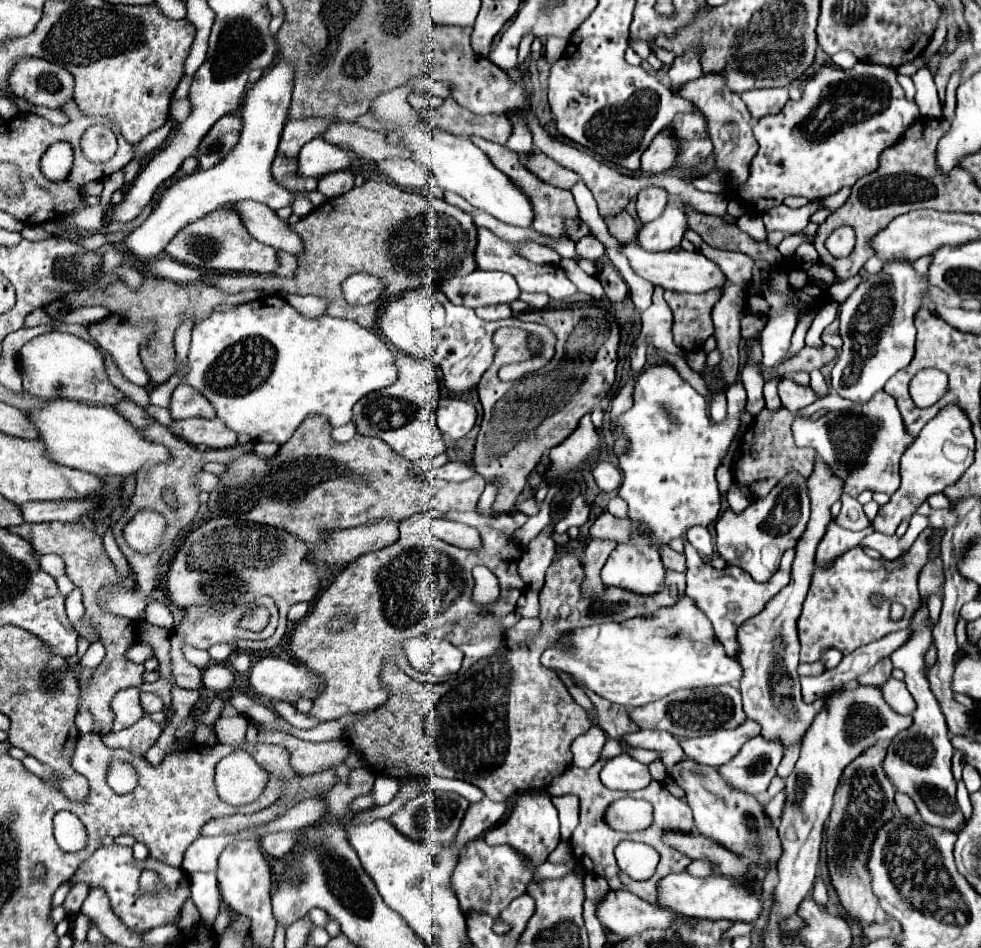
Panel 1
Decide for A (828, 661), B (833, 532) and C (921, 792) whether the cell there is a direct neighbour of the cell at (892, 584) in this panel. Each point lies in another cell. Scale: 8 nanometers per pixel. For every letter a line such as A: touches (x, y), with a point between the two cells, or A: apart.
A: touches (836, 649)
B: touches (834, 558)
C: touches (914, 614)

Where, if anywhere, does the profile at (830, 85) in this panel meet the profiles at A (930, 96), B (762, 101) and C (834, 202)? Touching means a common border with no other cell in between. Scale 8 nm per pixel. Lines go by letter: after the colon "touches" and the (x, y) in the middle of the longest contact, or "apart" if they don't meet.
A: touches (918, 107)
B: touches (772, 114)
C: touches (837, 191)

